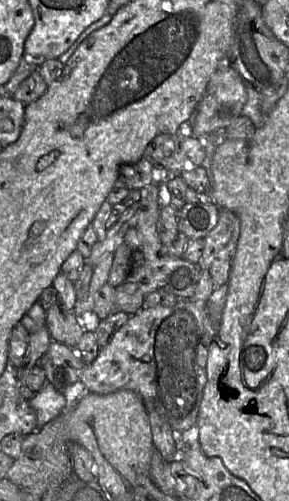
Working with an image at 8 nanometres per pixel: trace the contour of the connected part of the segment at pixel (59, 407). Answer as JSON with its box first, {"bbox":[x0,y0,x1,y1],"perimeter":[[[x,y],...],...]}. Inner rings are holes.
{"bbox":[28,383,65,429],"perimeter":[[[50,383],[45,385],[28,401],[36,413],[38,429],[65,411],[65,396]]]}

